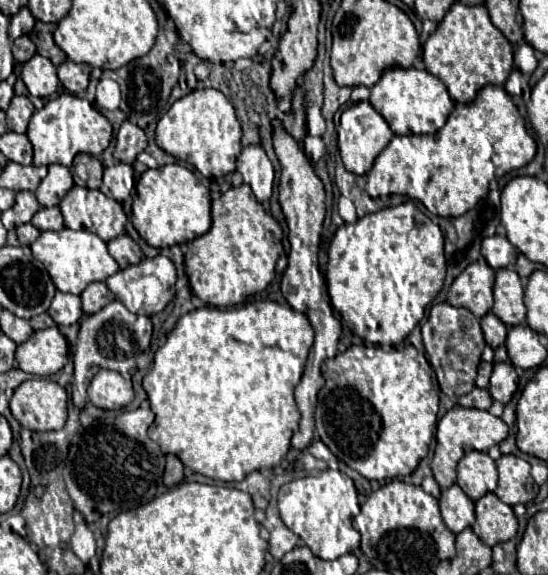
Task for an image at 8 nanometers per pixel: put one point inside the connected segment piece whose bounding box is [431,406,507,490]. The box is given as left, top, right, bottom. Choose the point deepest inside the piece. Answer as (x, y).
(461, 430)

